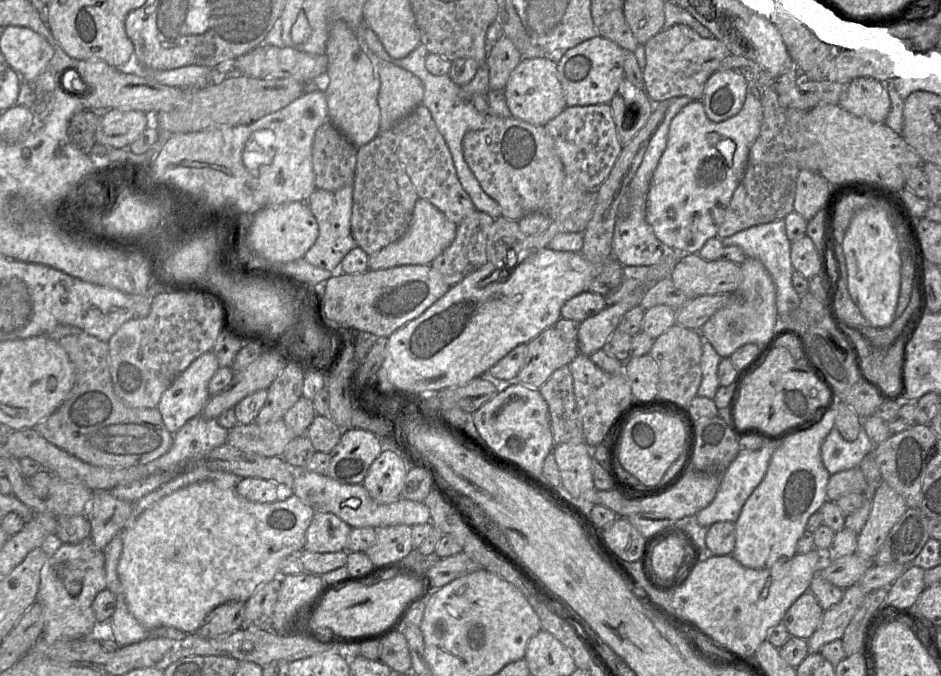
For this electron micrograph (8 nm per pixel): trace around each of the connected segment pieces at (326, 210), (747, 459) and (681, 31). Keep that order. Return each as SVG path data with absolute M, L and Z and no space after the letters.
M349 183L336 191L316 189L306 204L316 218L319 233L315 243L303 258L316 267L332 271L350 250L359 247L351 232L353 185Z
M765 444L755 451L740 451L728 468L724 471L720 487L714 500L695 516L698 522L704 527L720 521L736 522L741 510L752 492L763 480L772 454L777 444Z
M685 24L665 28L645 44L646 64L642 70L645 91L653 103L686 95L701 99L705 84L721 61L730 55L726 45L716 38L701 36Z

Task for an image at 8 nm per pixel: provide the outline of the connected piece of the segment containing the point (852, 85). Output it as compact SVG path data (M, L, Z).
M856 77L849 82L838 102L856 116L883 122L890 110L887 81L873 77Z

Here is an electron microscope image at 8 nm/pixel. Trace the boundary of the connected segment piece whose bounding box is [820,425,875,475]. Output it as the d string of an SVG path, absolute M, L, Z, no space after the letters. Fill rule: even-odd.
M861 425L858 438L853 442L846 441L836 427L833 427L821 445L821 460L830 475L837 472L859 467L866 454L875 448L874 443L868 437L863 425Z

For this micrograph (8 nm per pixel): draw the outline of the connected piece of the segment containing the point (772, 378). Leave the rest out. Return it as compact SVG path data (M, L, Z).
M776 347L761 367L744 380L734 410L735 427L738 431L755 428L774 435L804 420L827 399L825 386L805 365L795 360L789 348Z

